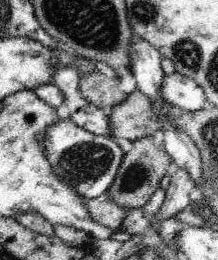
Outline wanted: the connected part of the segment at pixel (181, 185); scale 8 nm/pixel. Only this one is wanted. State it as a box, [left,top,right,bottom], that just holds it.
[155,168,196,221]

